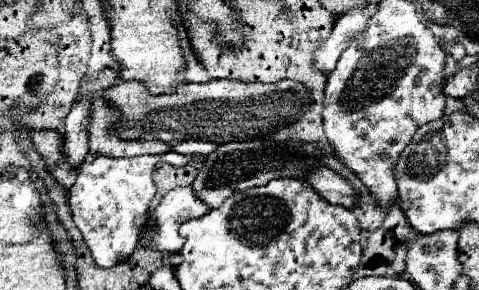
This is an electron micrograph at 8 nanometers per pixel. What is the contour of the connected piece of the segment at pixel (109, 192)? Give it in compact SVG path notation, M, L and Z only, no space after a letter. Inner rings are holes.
M95 156L81 164L77 180L69 190L69 204L95 264L111 268L135 250L157 192L151 176L155 164L157 160L115 160L111 156Z

